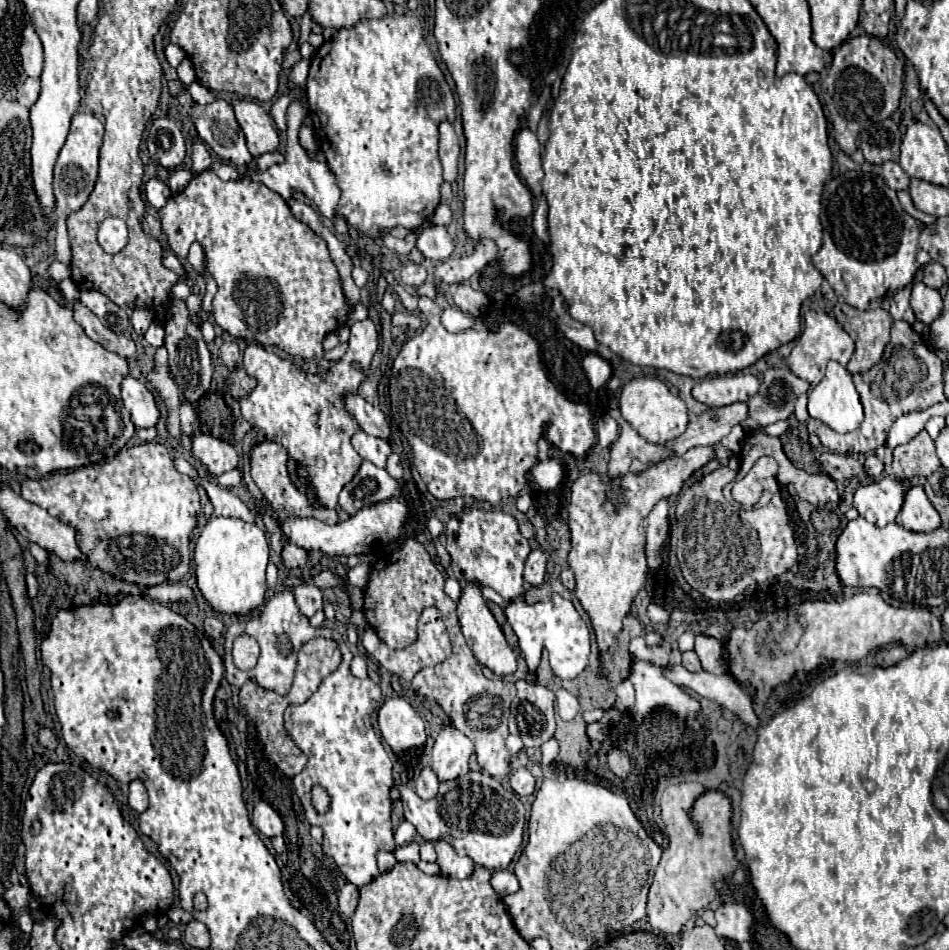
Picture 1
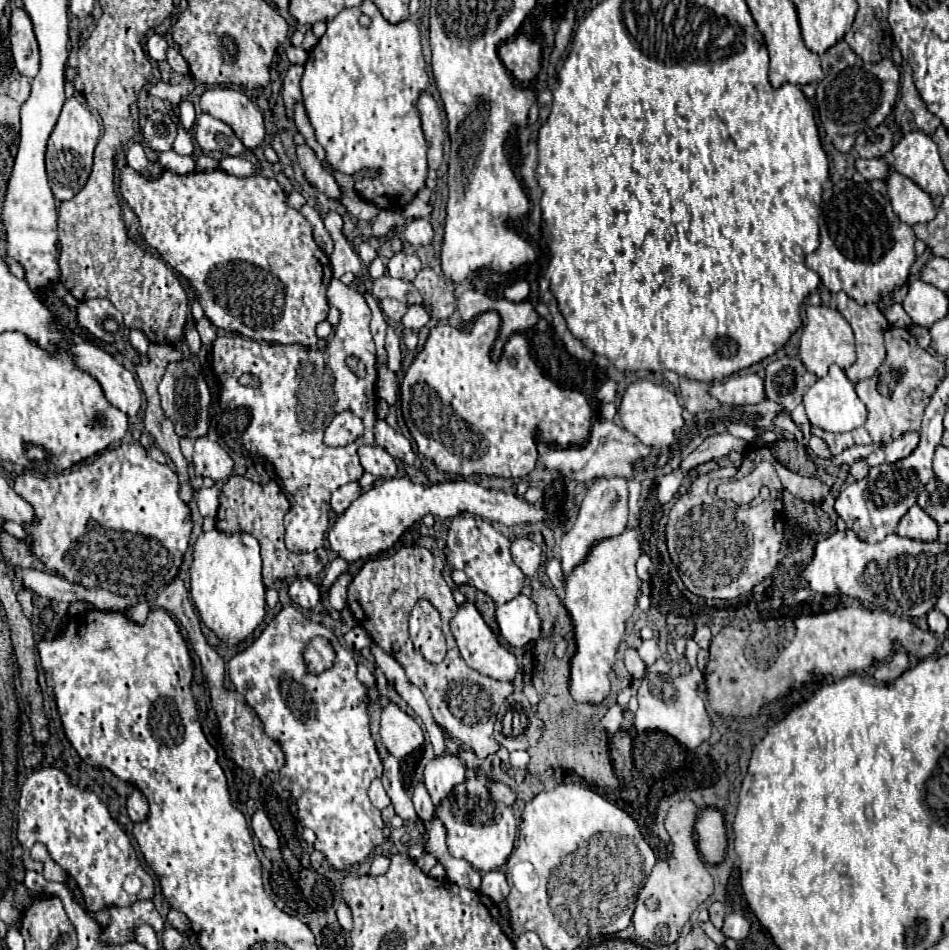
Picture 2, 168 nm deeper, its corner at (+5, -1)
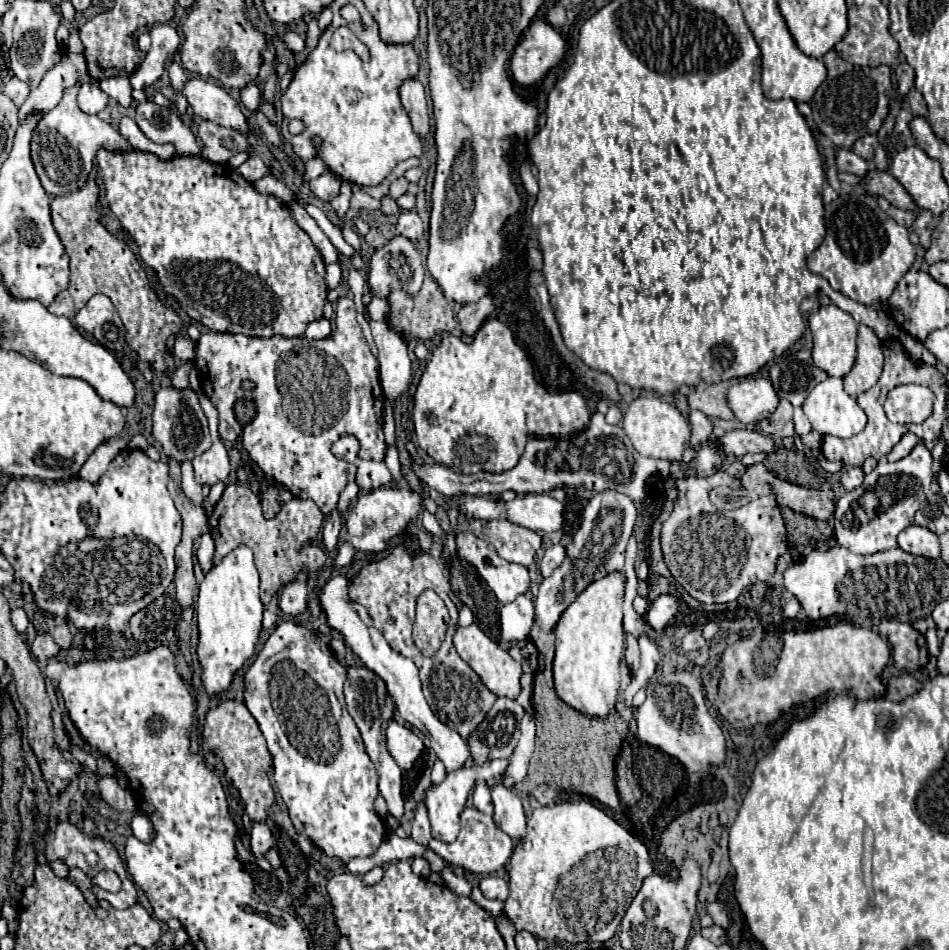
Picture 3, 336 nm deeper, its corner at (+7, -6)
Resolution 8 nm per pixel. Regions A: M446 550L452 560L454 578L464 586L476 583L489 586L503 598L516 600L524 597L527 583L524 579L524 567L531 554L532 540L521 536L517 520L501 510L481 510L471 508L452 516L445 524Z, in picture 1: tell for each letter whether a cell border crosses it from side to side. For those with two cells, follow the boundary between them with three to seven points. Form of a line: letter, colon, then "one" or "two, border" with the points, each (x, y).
A: one

